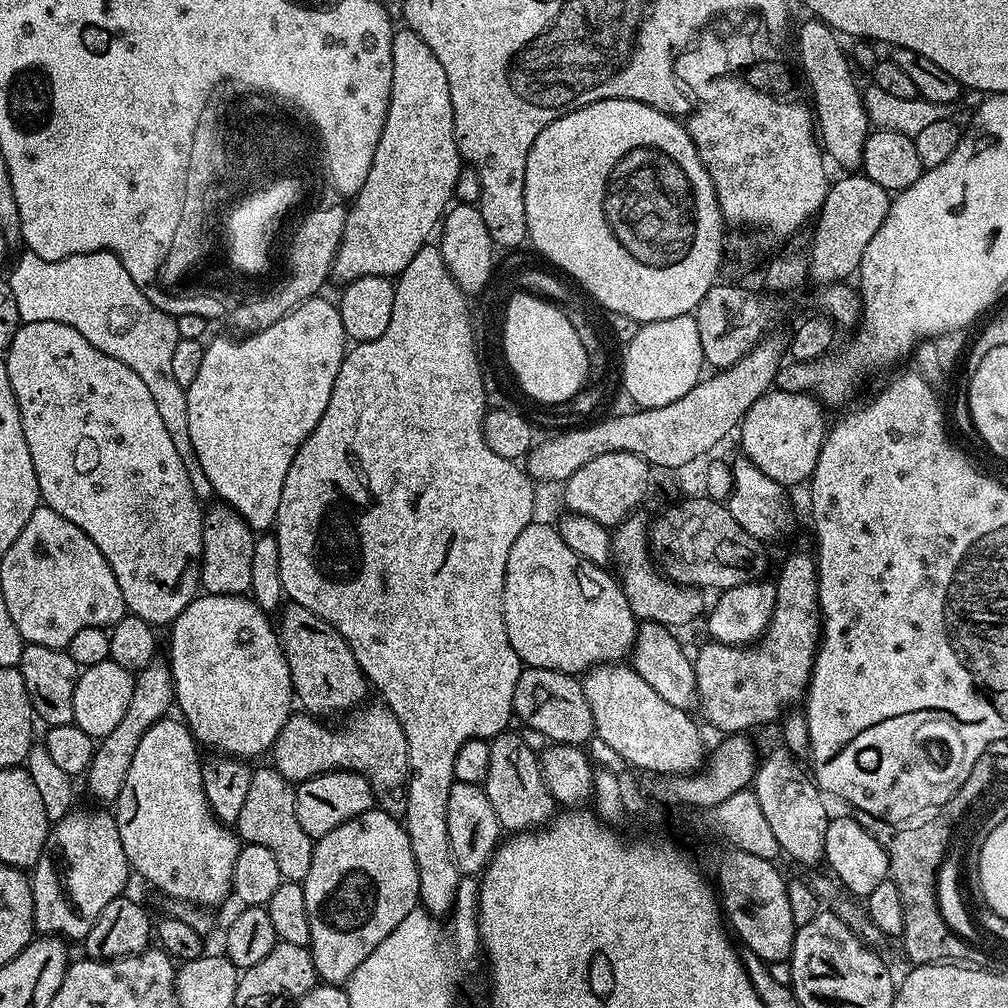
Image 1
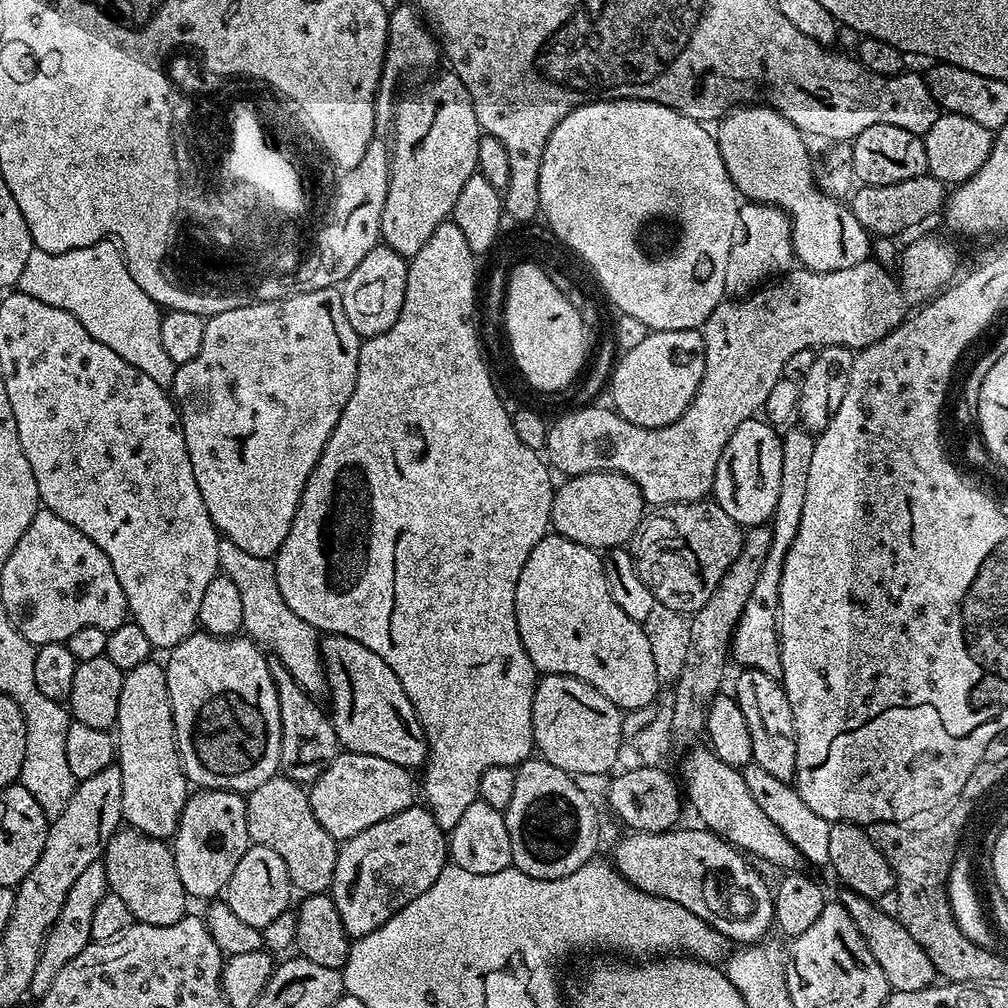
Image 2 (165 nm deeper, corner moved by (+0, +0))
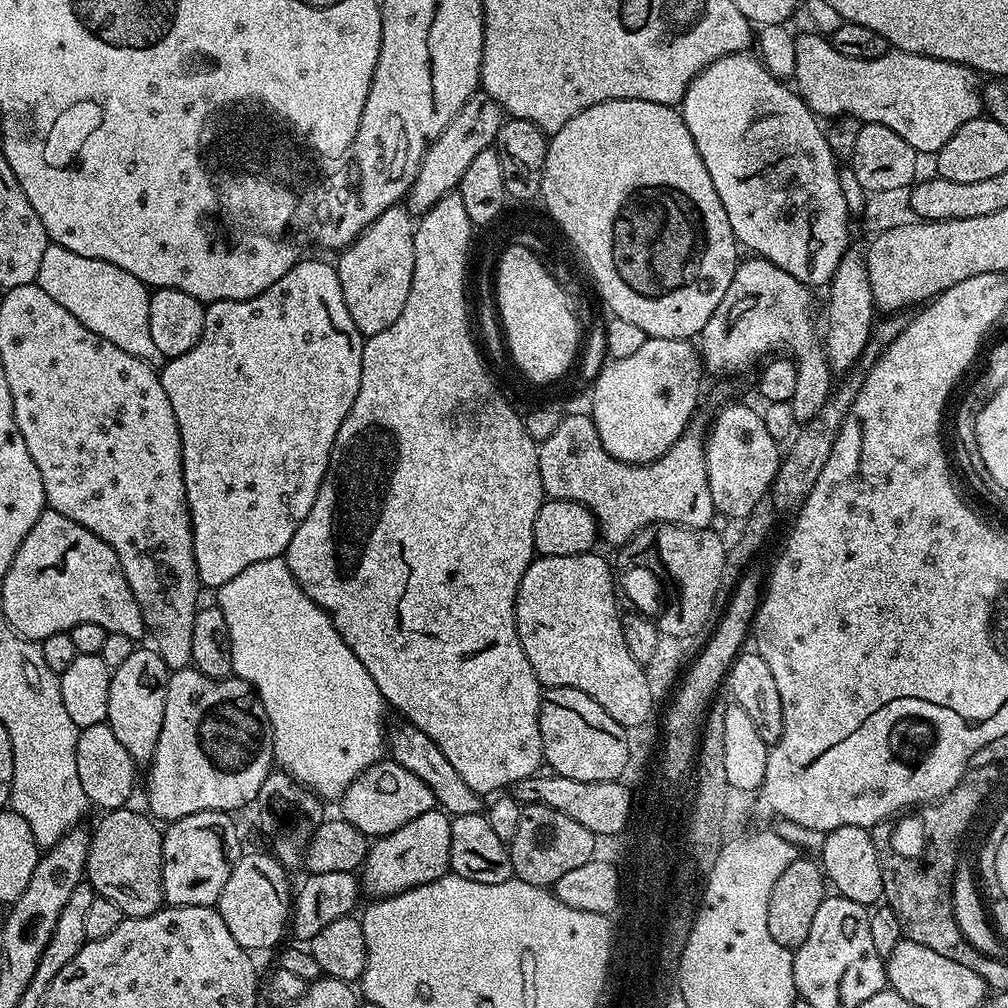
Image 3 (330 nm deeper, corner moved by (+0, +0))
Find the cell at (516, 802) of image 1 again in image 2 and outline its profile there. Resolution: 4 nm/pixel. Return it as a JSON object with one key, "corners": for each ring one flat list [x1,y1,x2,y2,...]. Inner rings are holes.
{"corners":[[542,758,523,760,515,765,515,770,514,795,510,797,510,806,503,809,506,830,510,834,511,867,539,880,557,880,574,874,597,855,596,843,600,840,600,832,596,829,595,806,569,773,558,770,558,766]]}

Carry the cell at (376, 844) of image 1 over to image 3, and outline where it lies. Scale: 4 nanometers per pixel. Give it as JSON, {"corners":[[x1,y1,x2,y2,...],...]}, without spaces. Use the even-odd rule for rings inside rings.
{"corners":[[433,810,418,814,414,822,406,822,406,826,394,830,389,836,373,839,362,869,363,891,373,892,376,898,397,896,399,892,429,884,445,876,449,871,451,829,448,812]]}

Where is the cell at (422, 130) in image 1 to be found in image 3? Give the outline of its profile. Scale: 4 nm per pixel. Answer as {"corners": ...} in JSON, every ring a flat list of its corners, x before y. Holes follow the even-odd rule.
{"corners":[[477,90,458,110,458,114,442,130,442,134,435,142,430,144,424,152,424,160,420,164,420,169,416,175,416,181,410,189,411,207,417,213,423,214,443,198,449,192,459,189,462,174,474,162,474,157,482,154,482,150,493,147,496,142,498,130,504,125,506,113,490,94,483,90]]}

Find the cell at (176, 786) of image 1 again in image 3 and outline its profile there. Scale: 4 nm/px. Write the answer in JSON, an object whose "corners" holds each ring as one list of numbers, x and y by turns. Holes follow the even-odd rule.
{"corners":[[137,646,134,654,114,669,110,682,110,706,106,723,114,730,118,742,126,746,130,758,137,762,151,761,162,730,162,714,166,710,166,690,170,669,162,662,155,647]]}

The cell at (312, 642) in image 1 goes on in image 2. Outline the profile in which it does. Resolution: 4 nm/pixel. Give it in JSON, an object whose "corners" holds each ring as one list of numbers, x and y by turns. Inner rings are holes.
{"corners":[[336,633,320,640,320,655,332,700,330,719,341,749,386,758,409,770,423,767,427,761,424,728,390,666,356,639]]}

